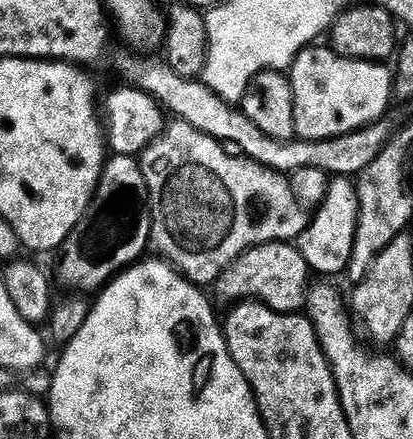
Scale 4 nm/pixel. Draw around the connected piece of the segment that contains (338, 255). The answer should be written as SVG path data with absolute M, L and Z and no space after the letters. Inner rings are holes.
M339 175L326 186L327 194L323 197L323 206L308 220L307 226L297 238L297 248L300 255L307 260L312 270L317 269L321 273L340 273L346 270L351 262L353 247L355 246L355 232L359 226L359 191L356 182L350 176Z

